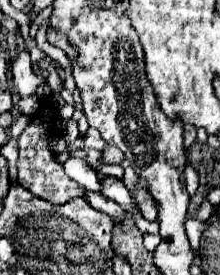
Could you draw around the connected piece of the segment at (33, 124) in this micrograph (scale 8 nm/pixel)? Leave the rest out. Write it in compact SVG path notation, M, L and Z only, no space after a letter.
M45 99L41 103L41 109L31 117L29 125L25 127L25 131L21 133L21 137L17 139L17 147L19 147L19 159L17 159L17 183L31 191L35 197L39 199L45 199L45 201L51 201L53 205L63 205L71 199L77 199L77 197L83 197L85 195L85 189L81 189L79 183L71 181L65 171L63 171L63 165L57 161L57 153L53 151L53 147L49 145L49 141L53 137L59 137L61 131L57 127L57 111L55 107L51 105L51 99Z

